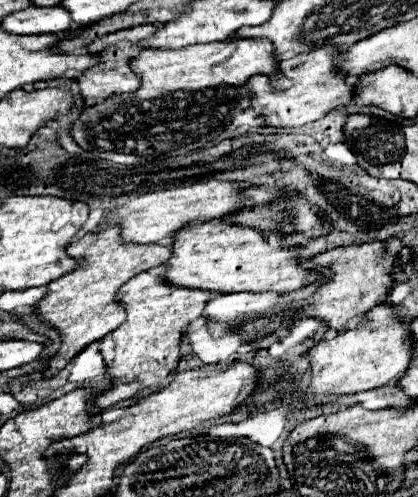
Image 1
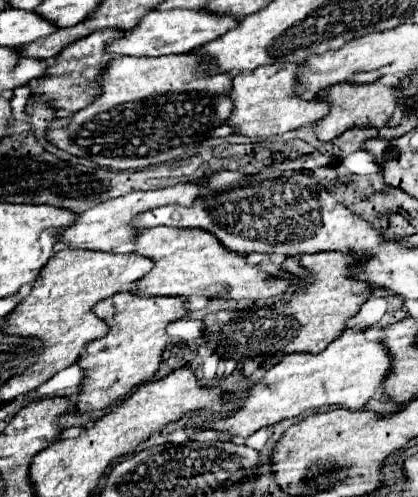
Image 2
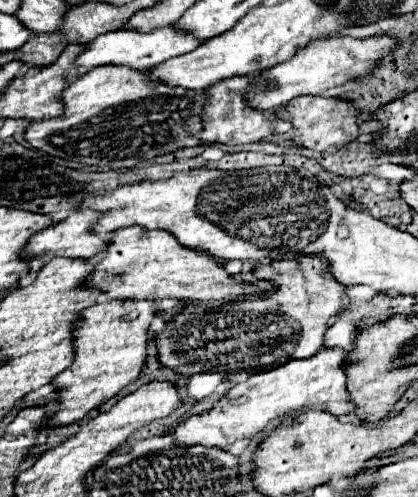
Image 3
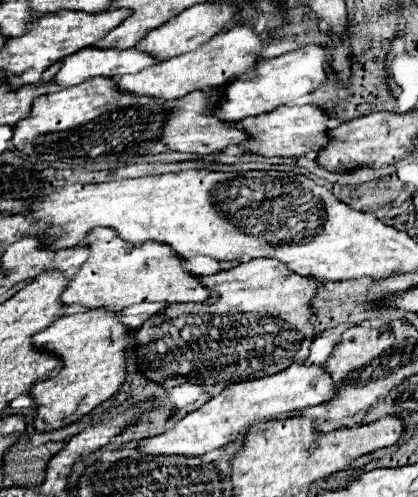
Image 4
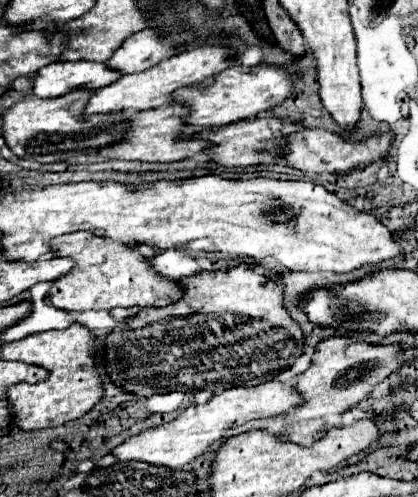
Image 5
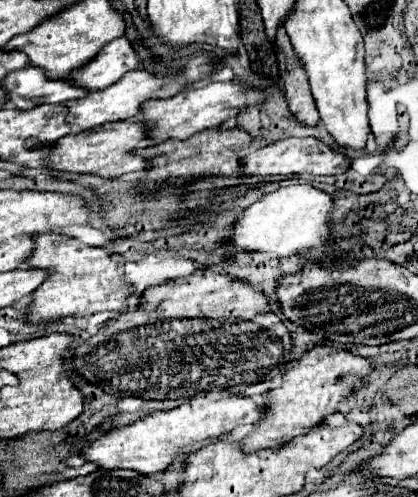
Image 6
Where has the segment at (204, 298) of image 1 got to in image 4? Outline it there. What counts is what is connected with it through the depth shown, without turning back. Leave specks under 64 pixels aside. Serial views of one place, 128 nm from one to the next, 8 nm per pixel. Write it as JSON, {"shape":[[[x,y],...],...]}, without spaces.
{"shape":[[[106,308],[58,318],[42,332],[36,332],[36,336],[32,336],[34,348],[38,348],[40,352],[60,356],[64,368],[54,378],[36,382],[30,388],[30,394],[36,404],[34,428],[38,432],[58,430],[80,420],[96,406],[106,402],[110,396],[114,396],[126,376],[124,346],[128,338],[130,334],[126,326],[120,324],[118,316],[110,314]]]}

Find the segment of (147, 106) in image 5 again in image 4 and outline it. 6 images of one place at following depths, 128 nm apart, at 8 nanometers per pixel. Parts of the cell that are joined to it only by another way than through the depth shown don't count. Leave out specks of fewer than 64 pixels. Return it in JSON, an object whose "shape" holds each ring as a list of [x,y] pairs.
{"shape":[[[234,26],[232,30],[224,34],[216,34],[212,40],[202,44],[202,48],[182,54],[178,58],[166,60],[152,64],[144,68],[138,74],[132,76],[120,76],[116,80],[116,88],[120,92],[136,94],[136,96],[152,96],[156,100],[176,100],[182,98],[194,90],[210,90],[210,88],[220,88],[232,80],[232,76],[240,76],[240,72],[248,72],[252,64],[258,60],[258,52],[270,44],[272,40],[264,42],[254,28],[250,26]]]}

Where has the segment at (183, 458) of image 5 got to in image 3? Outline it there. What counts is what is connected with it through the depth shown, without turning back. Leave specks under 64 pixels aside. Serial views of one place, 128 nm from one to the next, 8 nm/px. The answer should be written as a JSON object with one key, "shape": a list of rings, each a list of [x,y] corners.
{"shape":[[[322,348],[316,356],[306,360],[290,360],[284,366],[278,366],[270,372],[252,374],[248,380],[232,386],[214,406],[202,414],[190,416],[180,422],[174,430],[176,446],[208,446],[208,448],[226,448],[242,438],[252,438],[262,432],[262,428],[276,418],[296,416],[302,410],[320,408],[330,400],[346,400],[346,376],[340,366],[346,352],[336,348]]]}

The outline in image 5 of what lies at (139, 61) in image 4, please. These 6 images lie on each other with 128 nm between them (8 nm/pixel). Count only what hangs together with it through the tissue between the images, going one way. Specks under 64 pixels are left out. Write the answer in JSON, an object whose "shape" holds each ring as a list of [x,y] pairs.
{"shape":[[[54,62],[32,74],[32,94],[36,98],[58,98],[72,90],[98,90],[112,84],[116,72],[96,62]]]}

